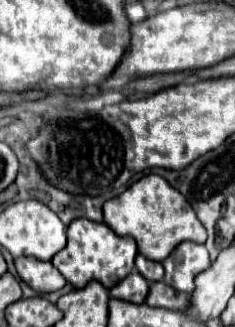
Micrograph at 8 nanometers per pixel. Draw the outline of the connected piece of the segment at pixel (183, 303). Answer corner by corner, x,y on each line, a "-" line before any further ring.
156,281
156,283
150,283
150,293
148,293
146,303
150,307
162,307
162,309
170,309
170,311
184,311
190,303
190,295
174,291
164,281

